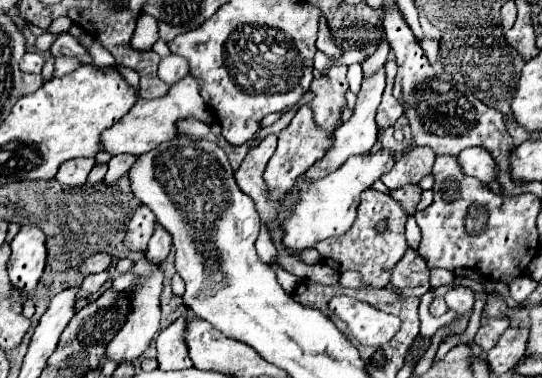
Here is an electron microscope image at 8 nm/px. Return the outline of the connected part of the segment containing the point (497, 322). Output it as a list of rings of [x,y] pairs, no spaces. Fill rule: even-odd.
[[[482,313],[482,323],[480,323],[480,329],[474,337],[474,343],[486,351],[486,349],[496,345],[498,337],[504,333],[506,327],[510,327],[510,321],[506,317],[504,319],[494,319],[494,317],[486,317]]]

